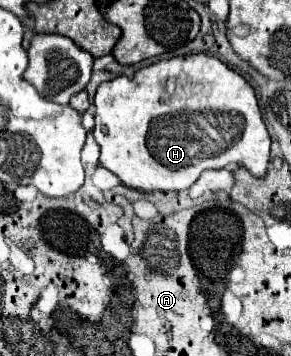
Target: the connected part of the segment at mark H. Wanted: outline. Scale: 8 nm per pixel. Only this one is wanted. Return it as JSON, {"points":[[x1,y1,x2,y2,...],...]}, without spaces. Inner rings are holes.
{"points":[[209,54,159,60,133,76,103,82,95,94,95,108,93,136,101,146,101,166,117,174,125,186,145,192,187,190,203,170,223,168,229,156,211,156,211,132,233,132,237,124,249,124,253,140,265,140,267,132,253,88]]}

